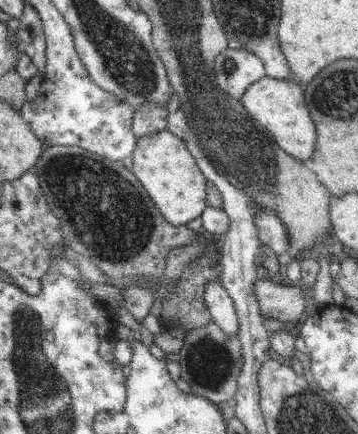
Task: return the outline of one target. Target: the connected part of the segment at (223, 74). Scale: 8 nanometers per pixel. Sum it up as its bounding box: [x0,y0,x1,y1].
[215,49,266,98]

